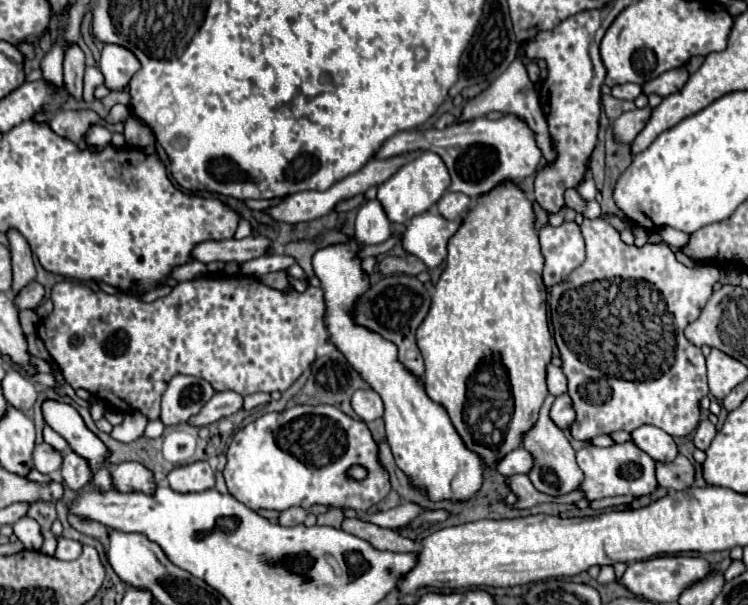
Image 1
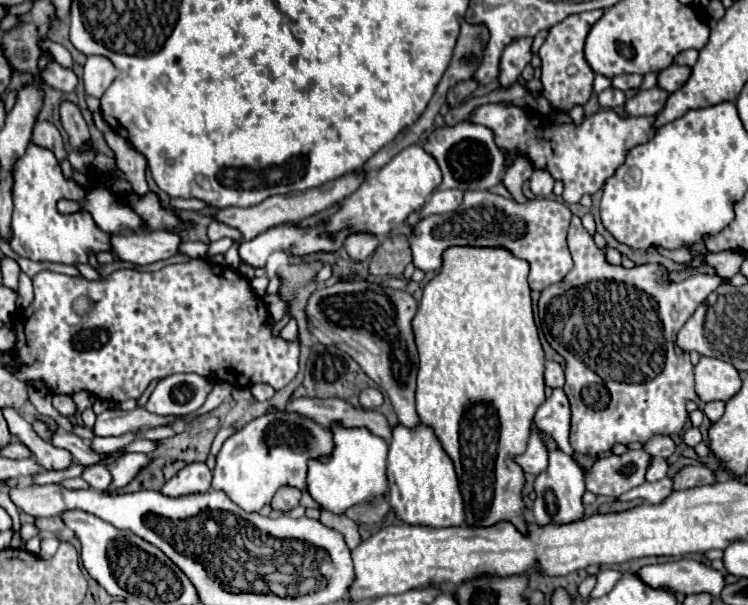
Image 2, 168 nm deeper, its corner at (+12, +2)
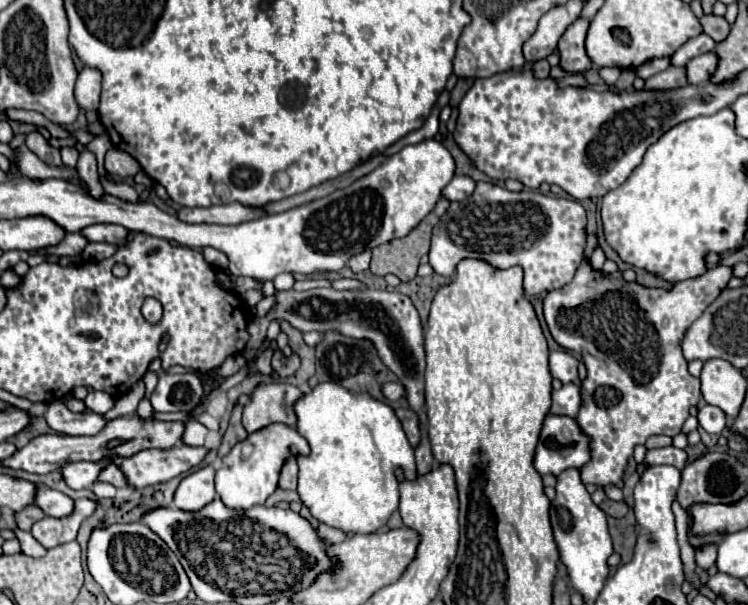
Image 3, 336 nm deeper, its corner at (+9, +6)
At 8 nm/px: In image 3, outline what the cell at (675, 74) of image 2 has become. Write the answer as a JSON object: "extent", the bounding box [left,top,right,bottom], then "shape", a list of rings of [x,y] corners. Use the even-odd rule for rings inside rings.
{"extent":[687,52,719,84],"shape":[[[707,52],[707,54],[701,54],[701,56],[693,58],[693,60],[687,64],[689,84],[707,82],[707,80],[715,74],[717,64],[719,64],[719,56],[715,56],[715,52]]]}

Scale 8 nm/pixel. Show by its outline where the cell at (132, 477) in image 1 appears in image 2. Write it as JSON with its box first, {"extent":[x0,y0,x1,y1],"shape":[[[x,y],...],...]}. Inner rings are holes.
{"extent":[82,464,112,490],"shape":[[[94,464],[94,466],[88,466],[82,474],[82,478],[94,488],[94,490],[108,490],[110,484],[112,484],[112,476],[108,472],[106,466],[100,466],[100,464]]]}

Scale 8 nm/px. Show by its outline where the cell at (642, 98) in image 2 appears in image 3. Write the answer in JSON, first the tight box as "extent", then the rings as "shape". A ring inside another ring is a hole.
{"extent":[645,66,687,90],"shape":[[[669,66],[667,70],[651,76],[645,82],[647,90],[671,90],[671,88],[681,88],[687,84],[687,70],[685,66]]]}

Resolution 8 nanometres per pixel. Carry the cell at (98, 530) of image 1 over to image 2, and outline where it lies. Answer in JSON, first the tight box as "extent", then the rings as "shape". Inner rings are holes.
{"extent":[36,516,66,534],"shape":[[[52,516],[52,518],[36,518],[36,526],[42,530],[42,532],[50,532],[50,534],[56,534],[56,532],[62,532],[66,528],[64,520],[60,520],[60,516]]]}

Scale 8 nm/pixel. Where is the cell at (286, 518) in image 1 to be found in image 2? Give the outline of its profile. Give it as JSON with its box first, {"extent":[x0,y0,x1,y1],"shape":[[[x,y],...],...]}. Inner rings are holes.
{"extent":[272,486,300,512],"shape":[[[284,486],[276,492],[276,496],[272,498],[272,510],[280,510],[280,512],[290,512],[292,508],[296,508],[300,502],[300,492],[296,488]]]}

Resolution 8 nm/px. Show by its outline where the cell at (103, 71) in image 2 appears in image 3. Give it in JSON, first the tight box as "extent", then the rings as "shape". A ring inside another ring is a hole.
{"extent":[75,68,101,110],"shape":[[[83,68],[75,84],[75,100],[83,110],[97,110],[101,94],[101,72],[93,68]]]}

